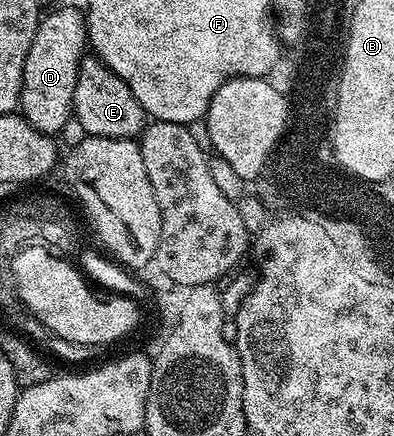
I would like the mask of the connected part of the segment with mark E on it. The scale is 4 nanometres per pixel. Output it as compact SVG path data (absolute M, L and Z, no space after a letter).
M85 56L79 65L77 88L73 88L74 121L79 121L84 135L92 138L130 138L138 139L143 133L149 118L144 114L137 96L129 92L129 84L121 80L99 58Z

